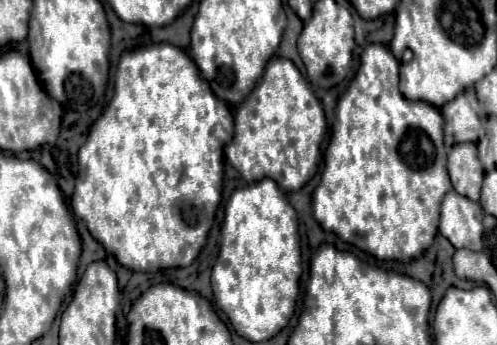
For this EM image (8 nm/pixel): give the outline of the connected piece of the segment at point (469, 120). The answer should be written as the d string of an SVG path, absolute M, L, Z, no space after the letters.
M457 95L451 103L445 103L441 107L441 115L445 119L443 131L447 147L479 139L481 121L465 95Z

